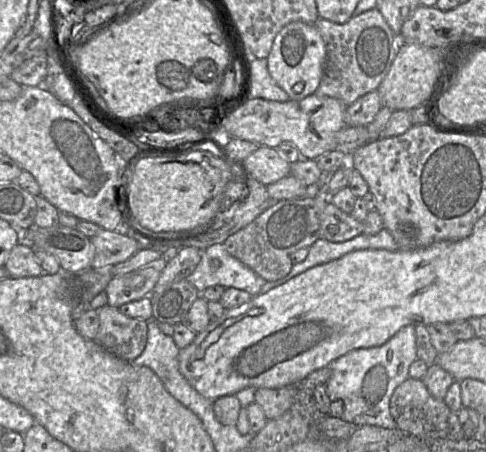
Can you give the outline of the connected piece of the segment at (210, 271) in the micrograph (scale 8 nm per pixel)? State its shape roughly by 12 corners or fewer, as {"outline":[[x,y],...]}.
{"outline":[[224,244],[203,250],[186,279],[201,293],[222,285],[260,293],[266,280]]}

